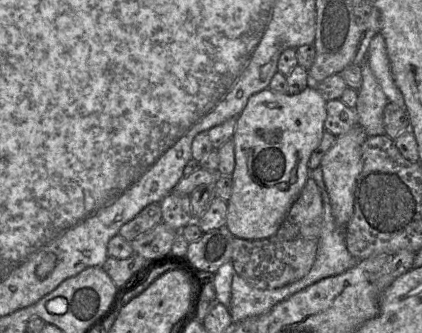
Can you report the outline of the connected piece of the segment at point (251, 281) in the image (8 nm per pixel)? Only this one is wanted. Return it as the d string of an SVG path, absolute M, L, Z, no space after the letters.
M309 176L299 197L274 235L259 240L234 237L231 262L235 273L252 287L262 290L280 288L300 280L307 275L315 262L322 222L321 193L315 180Z

